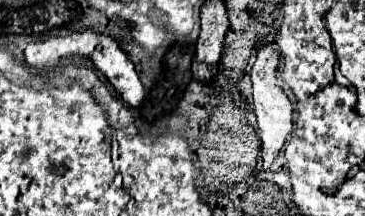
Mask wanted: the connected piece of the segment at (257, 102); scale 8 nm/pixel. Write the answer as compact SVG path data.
M262 45L256 53L256 63L254 63L252 73L250 73L252 85L254 85L254 93L252 93L254 95L254 113L256 113L260 141L262 141L262 169L264 171L268 171L272 167L280 149L286 143L288 133L292 131L292 103L280 87L278 65L280 65L280 53L270 45Z

